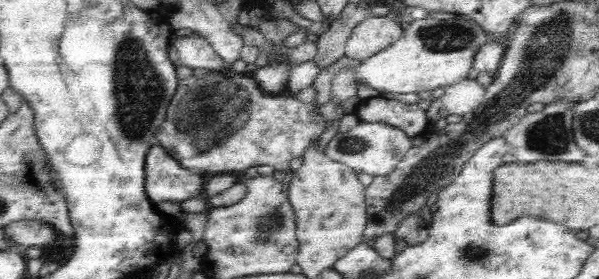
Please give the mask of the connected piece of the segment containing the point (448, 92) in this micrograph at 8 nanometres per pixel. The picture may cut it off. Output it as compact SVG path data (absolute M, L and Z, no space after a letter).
M468 78L446 87L439 99L443 104L441 108L444 108L448 114L464 116L480 106L484 94L485 89L480 83L476 79Z

